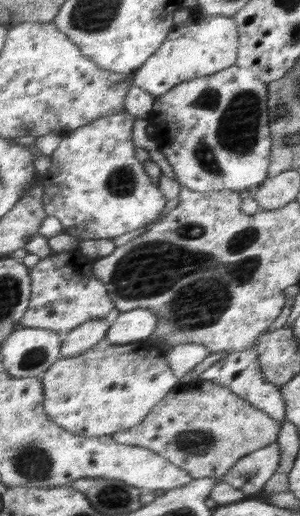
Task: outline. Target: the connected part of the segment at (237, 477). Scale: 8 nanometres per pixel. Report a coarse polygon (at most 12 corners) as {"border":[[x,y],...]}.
{"border":[[274,442],[243,457],[222,481],[256,497],[278,468]]}

